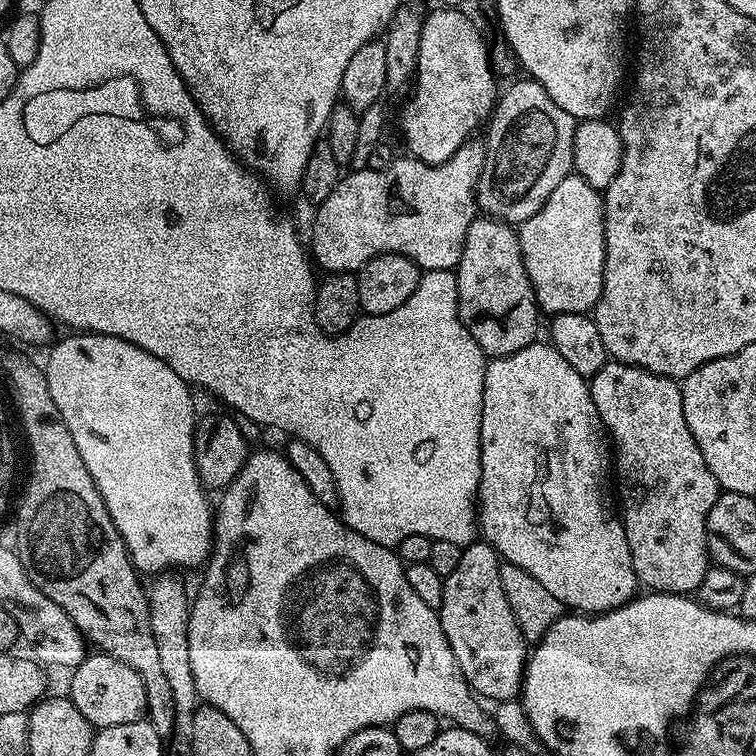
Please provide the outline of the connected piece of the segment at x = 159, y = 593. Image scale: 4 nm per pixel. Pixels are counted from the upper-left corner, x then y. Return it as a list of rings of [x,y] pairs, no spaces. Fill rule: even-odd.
[[[160,574],[147,589],[148,605],[150,606],[150,630],[154,630],[154,642],[158,642],[158,655],[162,671],[166,673],[166,683],[174,693],[176,707],[177,737],[188,738],[191,734],[191,722],[198,707],[198,692],[196,696],[196,672],[194,661],[190,654],[188,641],[188,610],[190,607],[190,592],[184,589],[184,584],[176,574]]]

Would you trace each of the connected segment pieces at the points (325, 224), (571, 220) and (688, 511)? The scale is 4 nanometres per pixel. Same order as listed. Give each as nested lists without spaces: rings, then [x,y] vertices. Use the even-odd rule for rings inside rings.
[[[473,138],[467,140],[463,146],[452,155],[446,162],[441,164],[427,164],[415,158],[407,158],[408,160],[393,159],[392,165],[389,168],[382,170],[374,170],[366,167],[359,170],[352,170],[341,175],[338,186],[334,186],[334,190],[330,190],[330,198],[326,198],[326,202],[315,205],[314,212],[316,217],[312,220],[312,248],[310,244],[310,252],[314,257],[315,263],[320,264],[328,274],[338,272],[350,272],[353,274],[359,273],[366,262],[370,262],[376,256],[382,254],[402,254],[406,258],[410,258],[421,270],[452,270],[455,269],[459,260],[462,258],[463,244],[466,242],[467,231],[478,217],[478,205],[476,202],[476,187],[478,186],[478,178],[482,174],[482,166],[484,165],[484,149],[483,143],[479,144],[479,139]]]
[[[569,174],[558,182],[554,194],[529,220],[519,225],[518,235],[521,256],[524,259],[526,274],[533,286],[536,302],[541,313],[549,316],[558,314],[591,313],[600,300],[604,281],[604,259],[606,242],[604,241],[604,198],[595,188],[580,176]]]
[[[609,362],[598,370],[590,378],[590,387],[596,412],[600,416],[600,423],[612,435],[612,444],[616,447],[616,468],[614,464],[614,476],[620,479],[620,504],[624,507],[622,519],[626,530],[626,542],[630,546],[630,558],[634,562],[634,574],[645,589],[653,592],[679,592],[681,594],[692,594],[702,586],[702,578],[706,578],[710,567],[708,555],[708,521],[707,517],[714,506],[714,502],[722,494],[720,484],[710,474],[710,466],[706,466],[706,458],[702,458],[702,450],[698,450],[698,442],[694,442],[694,434],[690,434],[690,426],[686,426],[686,414],[682,414],[682,394],[680,384],[669,376],[659,376],[650,370],[642,370],[638,366]]]

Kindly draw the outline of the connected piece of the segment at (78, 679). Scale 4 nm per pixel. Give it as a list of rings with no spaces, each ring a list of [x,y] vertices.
[[[85,655],[83,662],[71,669],[72,681],[66,689],[68,699],[78,706],[82,718],[86,718],[86,722],[90,722],[96,730],[145,719],[148,711],[146,686],[138,670],[126,666],[126,662],[118,662],[118,658],[113,656],[95,655]]]

